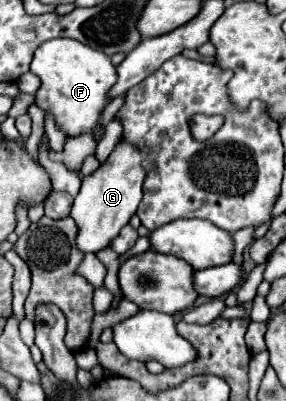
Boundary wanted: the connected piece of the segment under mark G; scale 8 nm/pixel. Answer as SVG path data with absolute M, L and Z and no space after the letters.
M120 143L116 145L116 149L110 153L108 161L102 167L98 167L92 175L82 179L82 189L74 197L72 219L76 221L78 227L76 245L84 255L98 253L110 247L120 229L136 213L138 203L142 199L142 183L146 179L146 171L148 171L146 157L134 145Z

